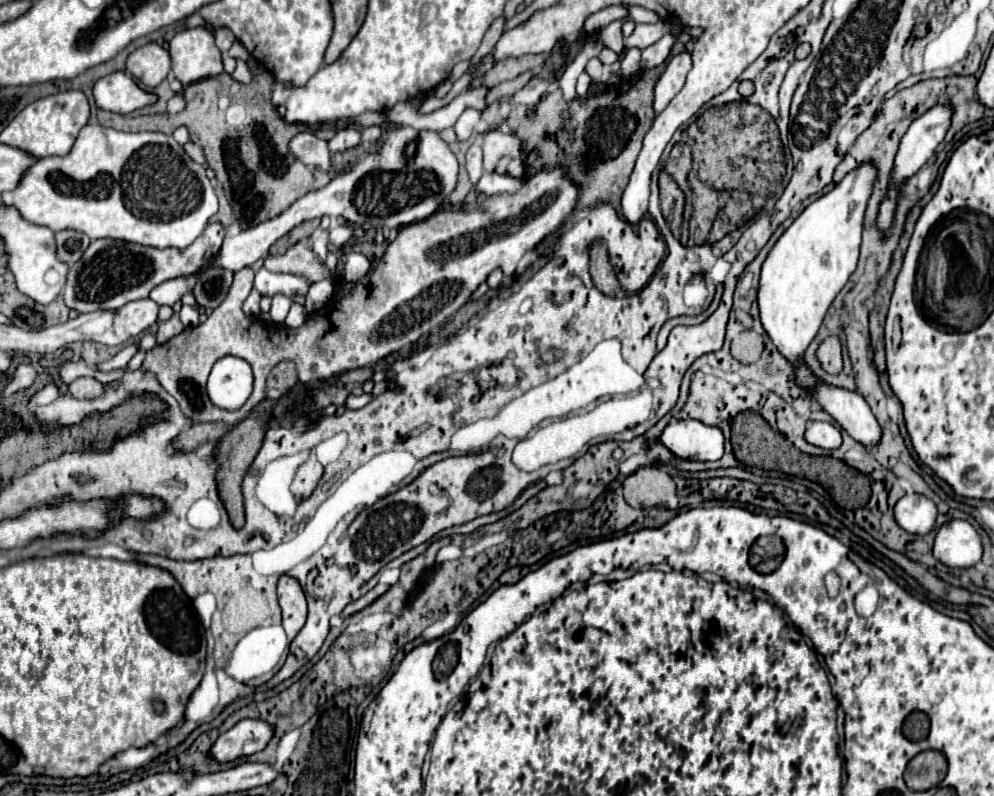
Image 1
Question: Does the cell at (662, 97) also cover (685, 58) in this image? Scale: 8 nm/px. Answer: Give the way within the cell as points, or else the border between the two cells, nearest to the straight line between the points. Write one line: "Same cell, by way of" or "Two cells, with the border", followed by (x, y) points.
Same cell, by way of (666, 88), (678, 69)

